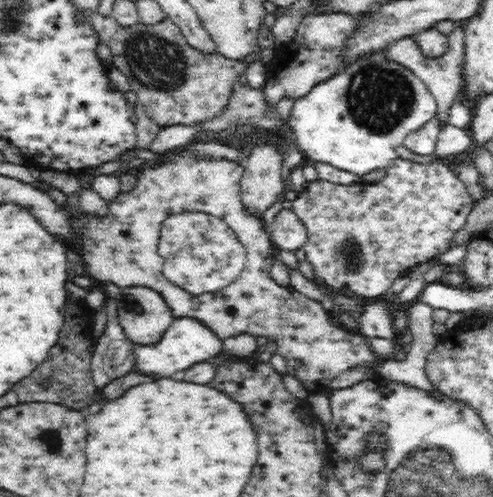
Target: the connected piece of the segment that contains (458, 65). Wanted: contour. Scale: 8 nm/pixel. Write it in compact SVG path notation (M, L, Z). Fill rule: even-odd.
M455 23L451 39L449 41L448 50L440 57L426 57L422 54L418 43L413 37L406 37L396 42L390 43L384 48L383 57L386 60L400 63L404 68L413 72L420 77L424 84L428 87L428 91L433 95L437 102L437 114L440 121L446 122L448 109L456 100L456 96L461 92L462 86L462 70L464 70L464 29Z

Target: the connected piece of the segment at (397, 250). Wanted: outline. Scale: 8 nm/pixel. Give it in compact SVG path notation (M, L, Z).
M396 157L379 182L347 185L322 179L309 182L292 201L291 210L306 225L308 242L302 247L319 282L342 294L373 300L391 293L394 280L407 276L416 266L450 252L473 206L467 186L450 168L449 161L435 159L423 164Z

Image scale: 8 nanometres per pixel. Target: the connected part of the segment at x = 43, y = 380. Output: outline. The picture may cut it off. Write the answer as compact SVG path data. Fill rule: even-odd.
M85 302L78 304L82 310L80 314L72 314L72 310L65 310L65 320L56 346L53 346L44 360L31 375L14 383L11 390L18 396L20 404L52 403L62 405L77 411L84 411L91 404L91 396L98 389L91 372L93 347L96 342L91 330L95 316Z

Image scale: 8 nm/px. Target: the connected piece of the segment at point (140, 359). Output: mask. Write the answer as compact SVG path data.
M192 318L175 319L164 332L162 338L152 344L133 346L136 362L132 372L144 377L172 378L176 372L182 372L194 364L210 362L223 353L223 341L218 339L208 328Z

